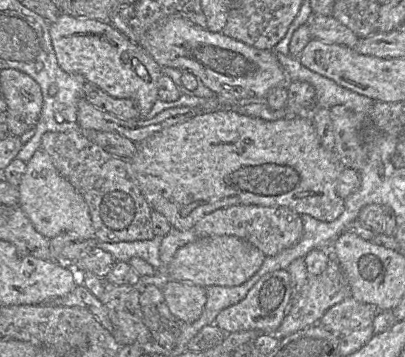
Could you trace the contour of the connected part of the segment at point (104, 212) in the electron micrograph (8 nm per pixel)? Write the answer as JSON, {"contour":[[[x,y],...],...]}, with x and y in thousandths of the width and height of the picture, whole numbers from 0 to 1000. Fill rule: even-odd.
{"contour":[[[202,361],[111,370],[101,415],[121,431],[143,482],[205,549],[242,678],[346,675],[383,664],[373,622],[375,583],[343,527],[319,445],[259,423],[217,389]]]}

